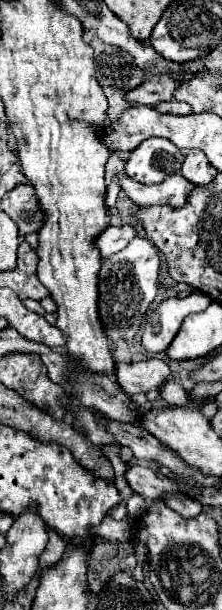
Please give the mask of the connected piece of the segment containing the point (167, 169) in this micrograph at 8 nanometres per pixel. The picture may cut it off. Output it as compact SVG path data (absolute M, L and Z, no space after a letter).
M158 137L146 139L130 153L130 159L126 161L126 175L138 183L154 185L174 173L180 173L182 163L184 155L172 141Z

